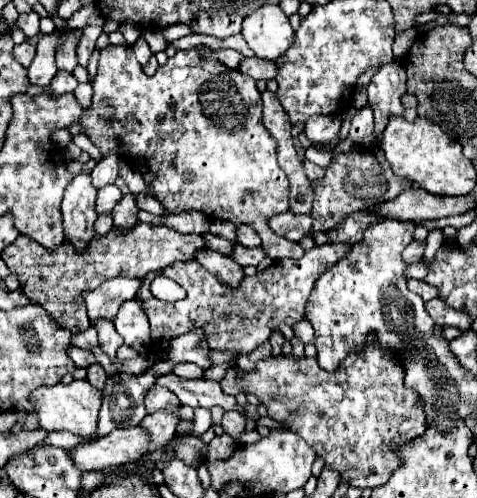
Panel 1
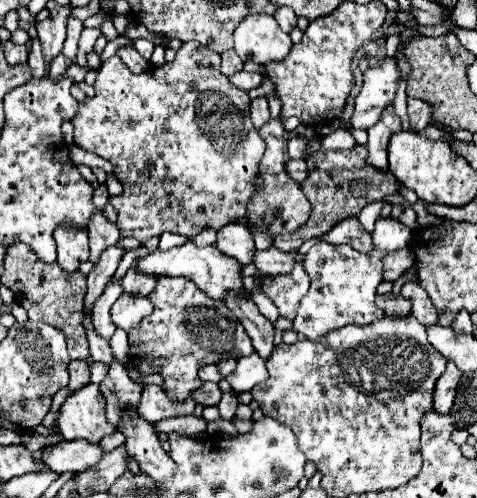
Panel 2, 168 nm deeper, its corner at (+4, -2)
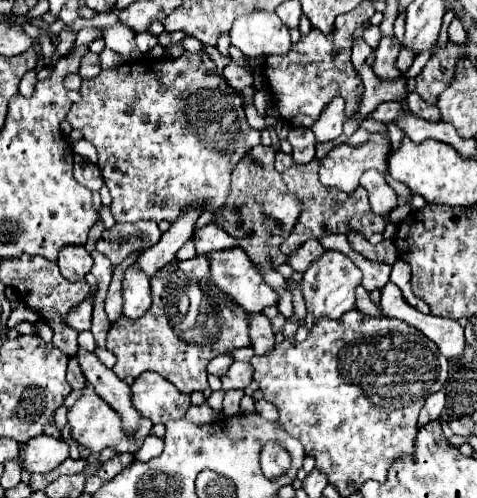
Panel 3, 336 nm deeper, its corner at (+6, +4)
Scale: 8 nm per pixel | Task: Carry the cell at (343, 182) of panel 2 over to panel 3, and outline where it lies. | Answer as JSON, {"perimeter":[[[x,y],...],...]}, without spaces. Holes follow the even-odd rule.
{"perimeter":[[[313,160],[309,164],[293,164],[291,168],[287,168],[283,172],[285,186],[301,202],[301,214],[297,218],[297,224],[295,224],[293,232],[289,234],[289,238],[281,246],[285,256],[293,254],[293,250],[297,250],[297,246],[303,246],[309,238],[319,240],[319,238],[323,238],[329,232],[333,232],[333,234],[347,234],[349,230],[357,230],[359,234],[369,238],[371,234],[382,233],[389,222],[398,225],[412,212],[411,207],[405,204],[396,207],[388,218],[373,214],[365,188],[359,186],[353,194],[343,194],[339,190],[329,190],[329,188],[325,188],[319,182],[319,174],[317,172],[319,172],[319,160]]]}

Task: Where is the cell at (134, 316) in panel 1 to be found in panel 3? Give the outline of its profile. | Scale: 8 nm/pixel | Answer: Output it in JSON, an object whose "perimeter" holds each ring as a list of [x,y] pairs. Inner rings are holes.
{"perimeter":[[[129,266],[123,280],[123,314],[127,318],[141,318],[151,306],[151,292],[149,292],[149,278],[137,270],[137,266]]]}

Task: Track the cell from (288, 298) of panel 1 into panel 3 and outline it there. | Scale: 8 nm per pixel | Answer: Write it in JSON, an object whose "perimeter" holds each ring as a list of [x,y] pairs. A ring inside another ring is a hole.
{"perimeter":[[[195,256],[191,260],[173,260],[151,278],[151,308],[137,320],[119,316],[107,334],[107,350],[117,356],[113,372],[119,378],[137,378],[145,370],[157,372],[177,386],[183,394],[205,390],[207,364],[219,354],[229,354],[251,344],[248,312],[213,286],[209,278],[209,260]]]}

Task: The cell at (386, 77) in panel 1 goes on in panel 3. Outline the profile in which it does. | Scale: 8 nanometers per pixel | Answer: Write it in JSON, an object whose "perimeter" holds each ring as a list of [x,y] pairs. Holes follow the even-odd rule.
{"perimeter":[[[371,134],[367,144],[361,144],[353,150],[351,144],[335,146],[319,162],[319,180],[327,188],[337,188],[345,194],[351,194],[359,186],[359,178],[365,170],[375,168],[385,174],[389,140],[381,134]]]}

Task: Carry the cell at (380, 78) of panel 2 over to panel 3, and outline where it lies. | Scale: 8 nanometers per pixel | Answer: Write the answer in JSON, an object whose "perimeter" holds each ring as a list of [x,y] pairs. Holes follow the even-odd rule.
{"perimeter":[[[383,36],[379,42],[379,48],[375,50],[375,66],[373,72],[381,78],[381,80],[393,80],[399,76],[397,68],[395,68],[395,60],[399,56],[401,50],[401,42],[395,36]]]}

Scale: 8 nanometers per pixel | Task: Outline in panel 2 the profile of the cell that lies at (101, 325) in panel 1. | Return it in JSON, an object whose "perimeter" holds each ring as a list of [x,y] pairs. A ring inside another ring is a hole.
{"perimeter":[[[111,282],[111,284],[105,288],[103,296],[99,296],[99,300],[97,300],[95,306],[93,306],[93,316],[91,316],[93,328],[95,328],[95,332],[97,332],[101,338],[105,338],[105,340],[111,340],[111,336],[113,336],[113,332],[115,332],[115,324],[111,322],[109,310],[111,310],[111,306],[115,304],[115,300],[117,300],[121,294],[123,294],[123,290],[121,290],[119,282]]]}

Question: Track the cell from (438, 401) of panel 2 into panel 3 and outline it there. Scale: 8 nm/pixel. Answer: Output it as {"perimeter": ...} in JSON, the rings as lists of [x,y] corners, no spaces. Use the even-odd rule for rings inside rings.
{"perimeter":[[[437,392],[437,394],[431,394],[425,402],[425,406],[421,408],[421,414],[419,414],[419,426],[425,426],[433,420],[439,418],[441,410],[445,408],[445,392]]]}

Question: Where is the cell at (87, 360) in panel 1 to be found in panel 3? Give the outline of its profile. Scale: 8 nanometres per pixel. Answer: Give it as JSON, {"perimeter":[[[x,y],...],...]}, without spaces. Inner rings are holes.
{"perimeter":[[[73,356],[73,358],[69,358],[69,366],[67,366],[67,382],[69,382],[69,386],[73,388],[73,390],[77,390],[77,388],[85,388],[85,376],[81,374],[81,368],[79,368],[79,362],[77,362],[77,358]]]}

